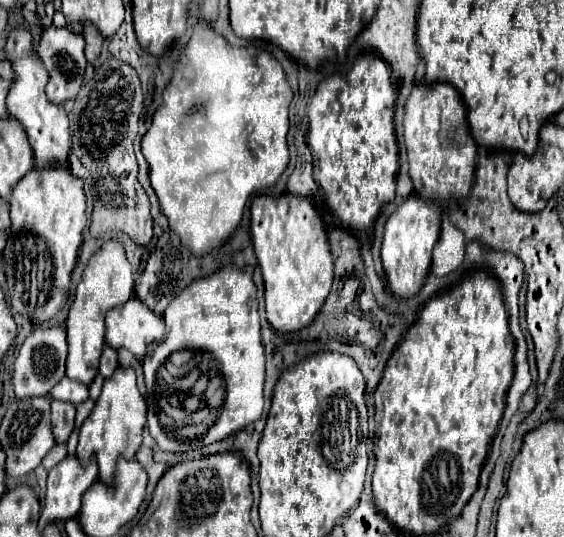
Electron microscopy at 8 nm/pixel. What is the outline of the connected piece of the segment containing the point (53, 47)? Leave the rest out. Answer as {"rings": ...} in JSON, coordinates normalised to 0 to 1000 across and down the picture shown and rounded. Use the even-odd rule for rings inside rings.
{"rings":[[[89,50],[71,61],[71,76],[64,84],[64,99],[71,99],[78,125],[85,128],[89,151],[82,158],[82,177],[92,192],[113,196],[121,184],[135,184],[152,136],[152,106],[149,106],[149,69],[128,61],[121,50]]]}

